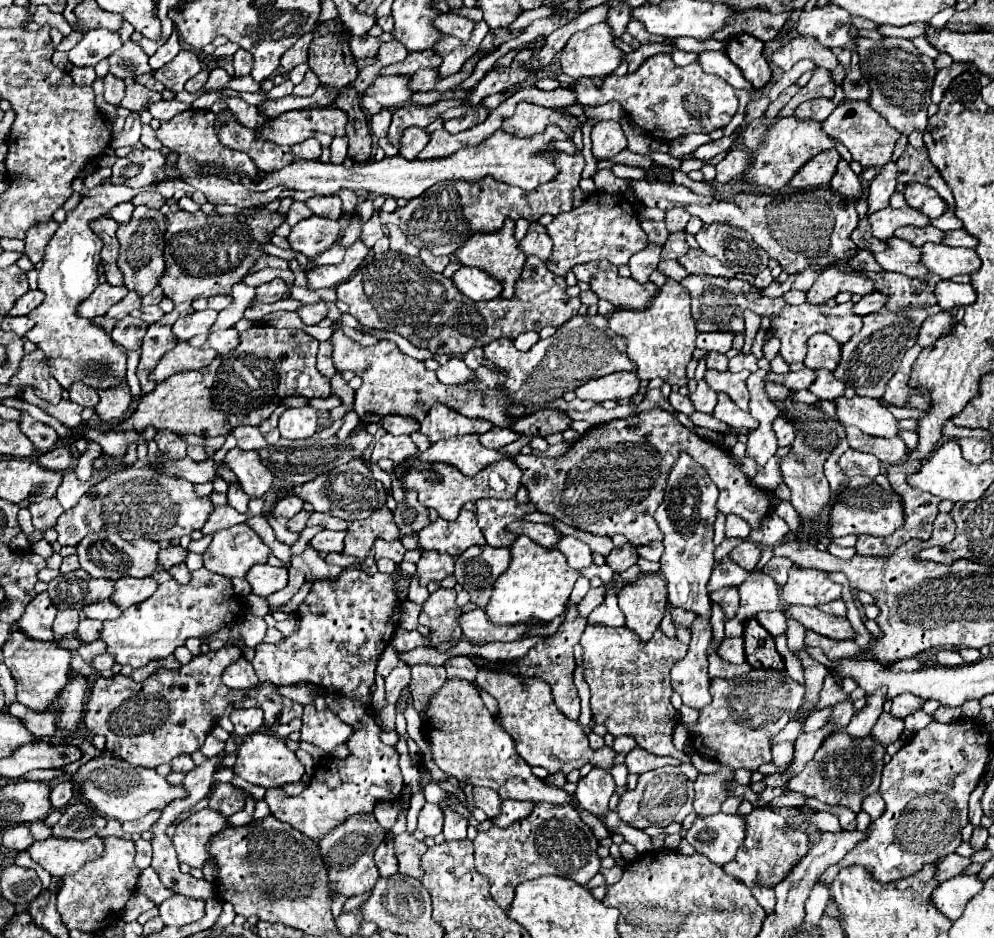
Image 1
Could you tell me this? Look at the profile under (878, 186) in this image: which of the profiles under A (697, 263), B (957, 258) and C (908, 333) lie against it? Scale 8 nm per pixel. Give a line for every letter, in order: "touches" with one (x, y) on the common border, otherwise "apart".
A: apart
B: apart
C: apart

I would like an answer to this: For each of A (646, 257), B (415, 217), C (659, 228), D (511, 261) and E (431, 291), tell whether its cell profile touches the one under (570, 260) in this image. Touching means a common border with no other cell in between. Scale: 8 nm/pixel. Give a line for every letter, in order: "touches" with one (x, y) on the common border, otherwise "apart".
A: touches (636, 252)
B: touches (563, 212)
C: touches (644, 233)
D: apart
E: touches (552, 271)

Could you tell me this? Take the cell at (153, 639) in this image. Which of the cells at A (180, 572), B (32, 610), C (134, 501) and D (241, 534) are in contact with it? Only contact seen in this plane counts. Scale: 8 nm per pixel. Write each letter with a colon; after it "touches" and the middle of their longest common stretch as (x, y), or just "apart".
A: touches (185, 583)
B: apart
C: apart
D: touches (217, 573)

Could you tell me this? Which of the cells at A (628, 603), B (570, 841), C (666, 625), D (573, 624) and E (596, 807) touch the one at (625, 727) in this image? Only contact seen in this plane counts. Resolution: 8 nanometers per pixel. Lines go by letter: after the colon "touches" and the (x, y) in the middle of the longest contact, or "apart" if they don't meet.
A: touches (637, 635)
B: apart
C: touches (667, 635)
D: touches (582, 633)
E: apart

